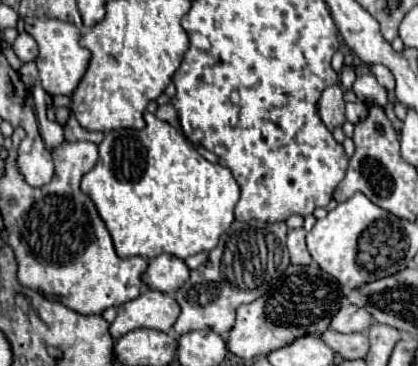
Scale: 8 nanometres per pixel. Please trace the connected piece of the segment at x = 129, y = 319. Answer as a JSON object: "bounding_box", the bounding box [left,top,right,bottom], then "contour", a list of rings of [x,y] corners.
{"bounding_box":[110,288,180,338],"contour":[[[148,288],[138,298],[118,308],[118,316],[110,326],[110,334],[114,338],[122,338],[126,332],[136,328],[154,328],[170,332],[178,314],[180,306],[172,296]]]}

